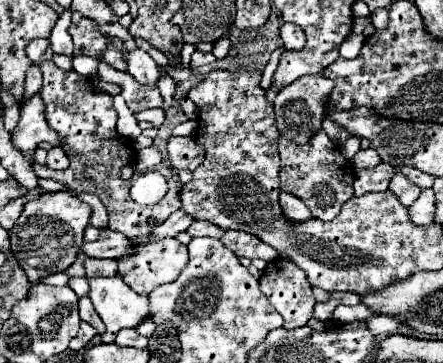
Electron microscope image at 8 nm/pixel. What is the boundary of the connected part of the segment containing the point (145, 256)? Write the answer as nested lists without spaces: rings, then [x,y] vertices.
[[[172,238],[172,240],[160,240],[158,244],[154,244],[152,252],[138,252],[136,256],[118,260],[118,272],[122,280],[134,288],[134,292],[148,296],[156,286],[174,282],[186,264],[188,264],[188,248]]]

